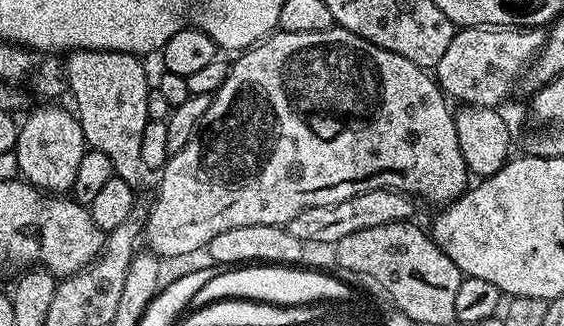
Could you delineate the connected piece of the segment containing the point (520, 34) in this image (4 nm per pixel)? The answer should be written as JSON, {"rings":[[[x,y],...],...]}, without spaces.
{"rings":[[[466,27],[456,30],[444,56],[435,68],[435,80],[444,94],[460,104],[472,107],[500,106],[513,85],[518,84],[530,62],[546,43],[546,32],[542,28],[489,28]]]}

